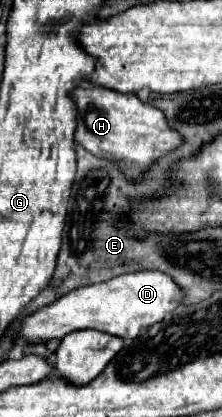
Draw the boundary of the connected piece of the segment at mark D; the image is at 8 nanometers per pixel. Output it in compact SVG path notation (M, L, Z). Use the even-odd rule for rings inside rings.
M141 270L123 274L119 278L111 278L101 284L83 286L65 294L57 302L27 316L17 334L25 338L29 344L47 342L49 338L63 338L73 330L85 330L85 328L109 332L119 338L135 338L143 328L161 322L181 304L183 304L183 290L179 290L179 286L173 282L171 276L157 270Z

